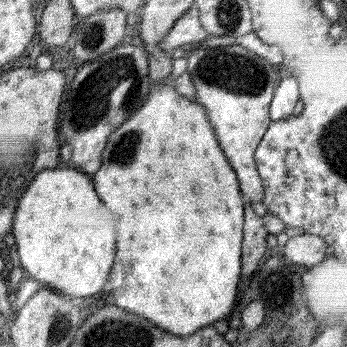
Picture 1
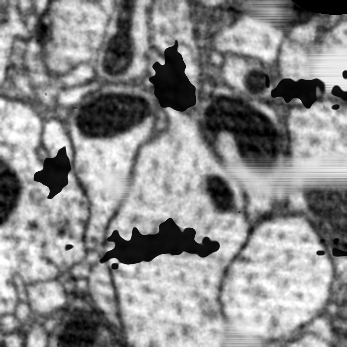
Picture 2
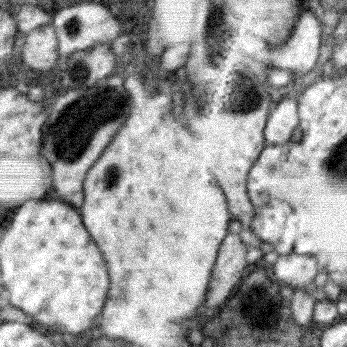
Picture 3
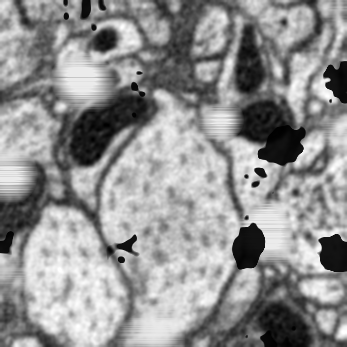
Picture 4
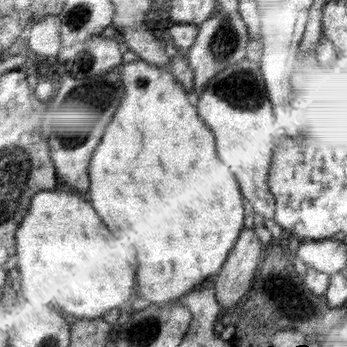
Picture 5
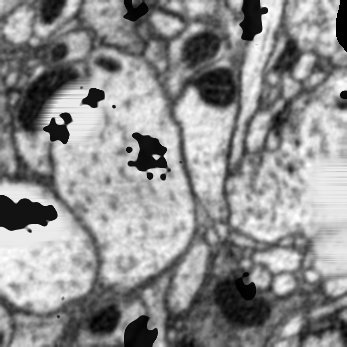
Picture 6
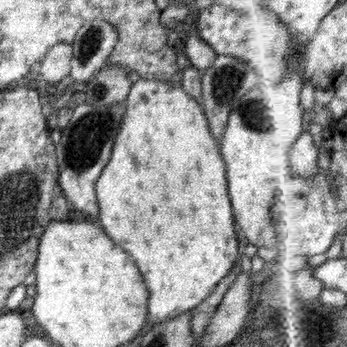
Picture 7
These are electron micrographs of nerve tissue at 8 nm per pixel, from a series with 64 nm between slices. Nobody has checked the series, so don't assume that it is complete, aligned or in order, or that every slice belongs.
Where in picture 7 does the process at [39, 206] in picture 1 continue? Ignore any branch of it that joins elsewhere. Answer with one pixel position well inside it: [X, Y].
[89, 298]

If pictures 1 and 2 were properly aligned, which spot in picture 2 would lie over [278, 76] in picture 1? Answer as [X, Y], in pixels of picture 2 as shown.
[67, 117]

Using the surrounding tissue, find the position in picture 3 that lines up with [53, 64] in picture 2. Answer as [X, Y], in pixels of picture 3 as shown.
[290, 40]

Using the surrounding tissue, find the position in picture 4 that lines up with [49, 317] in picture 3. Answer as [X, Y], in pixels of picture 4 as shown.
[65, 329]

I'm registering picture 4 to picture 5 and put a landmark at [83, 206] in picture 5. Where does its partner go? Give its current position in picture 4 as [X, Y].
[90, 229]

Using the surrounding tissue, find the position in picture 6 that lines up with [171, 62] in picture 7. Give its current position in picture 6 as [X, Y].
[132, 26]

